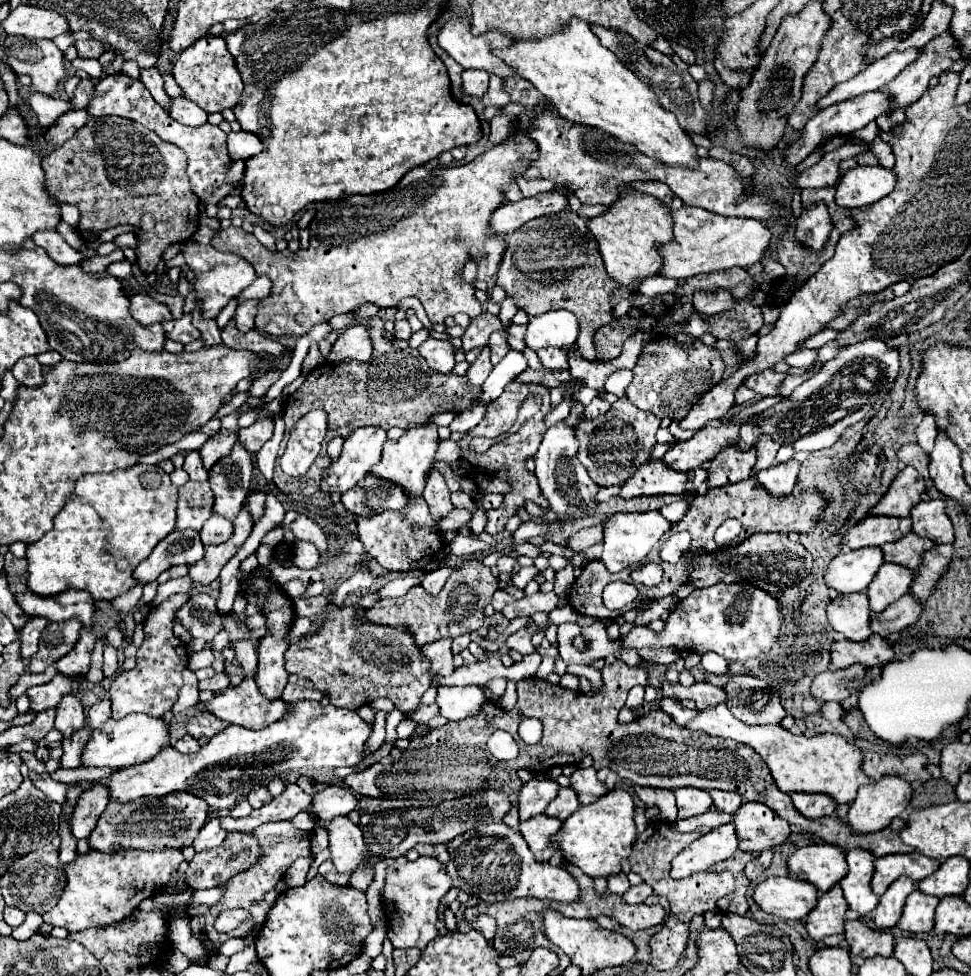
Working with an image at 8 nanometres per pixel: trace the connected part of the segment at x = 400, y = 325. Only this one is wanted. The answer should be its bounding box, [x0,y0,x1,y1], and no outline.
[393,320,411,340]

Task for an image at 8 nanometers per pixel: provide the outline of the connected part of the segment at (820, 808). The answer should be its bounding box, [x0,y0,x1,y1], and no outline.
[791,794,835,818]

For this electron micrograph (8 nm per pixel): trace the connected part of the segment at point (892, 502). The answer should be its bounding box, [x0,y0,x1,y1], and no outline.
[867,466,925,516]

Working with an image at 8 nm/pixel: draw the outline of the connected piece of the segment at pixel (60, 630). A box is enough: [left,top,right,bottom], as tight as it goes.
[29,618,83,674]

